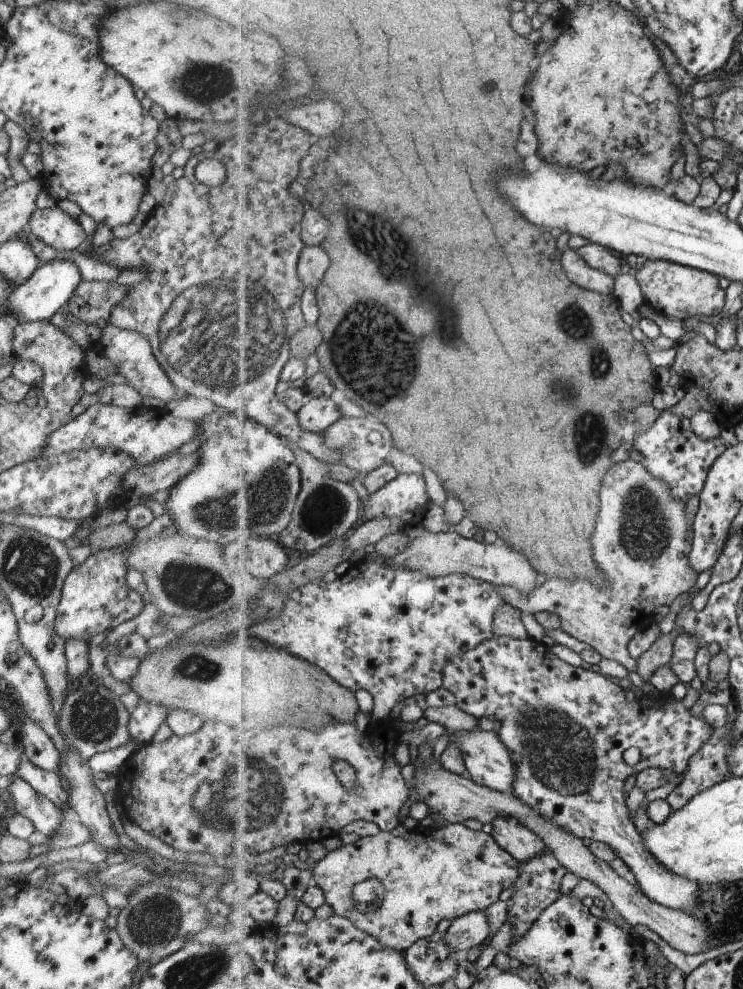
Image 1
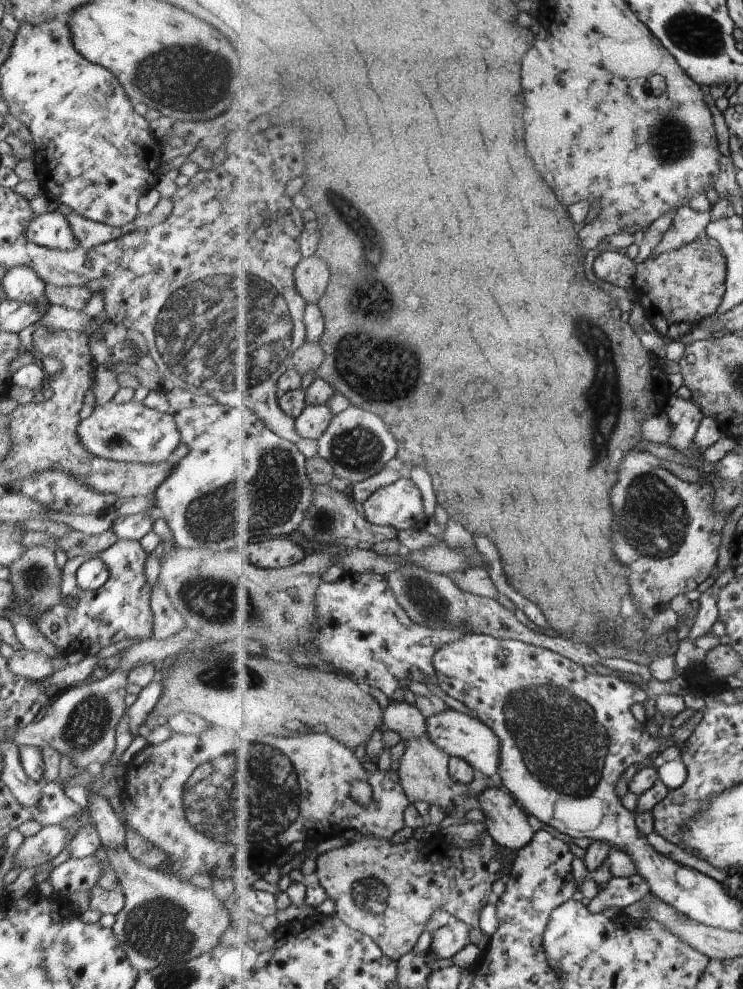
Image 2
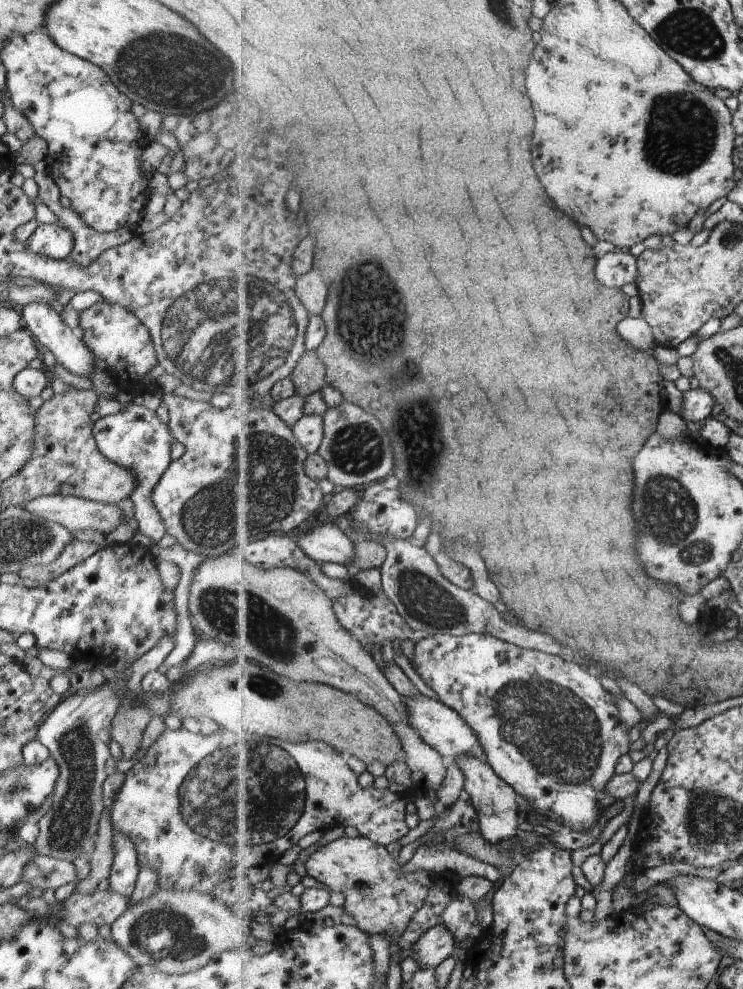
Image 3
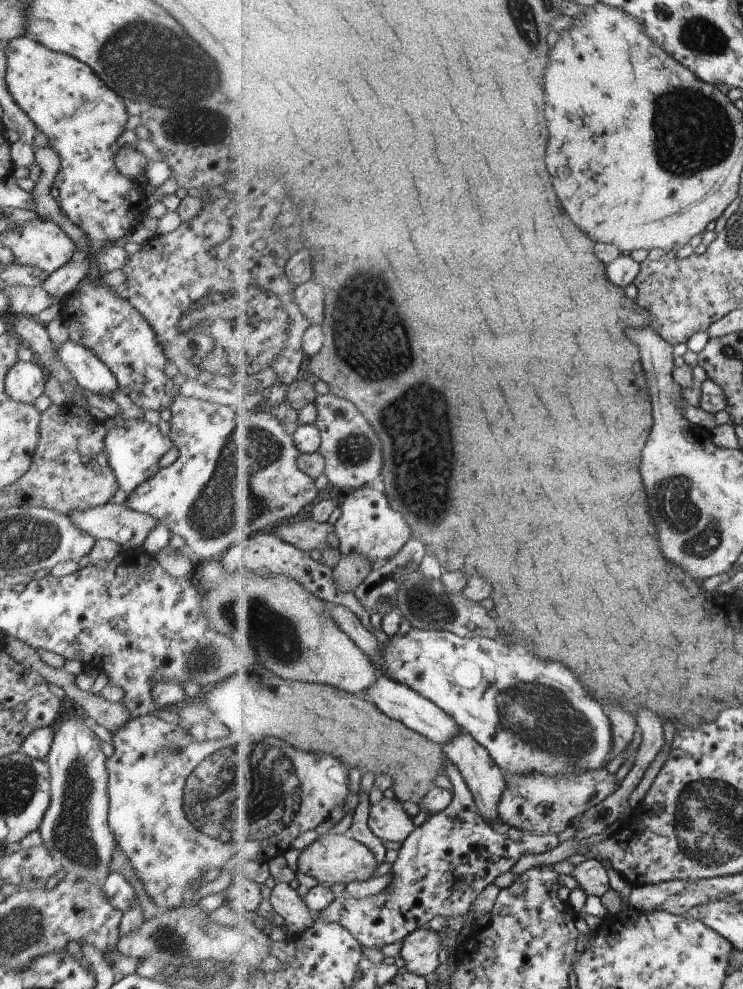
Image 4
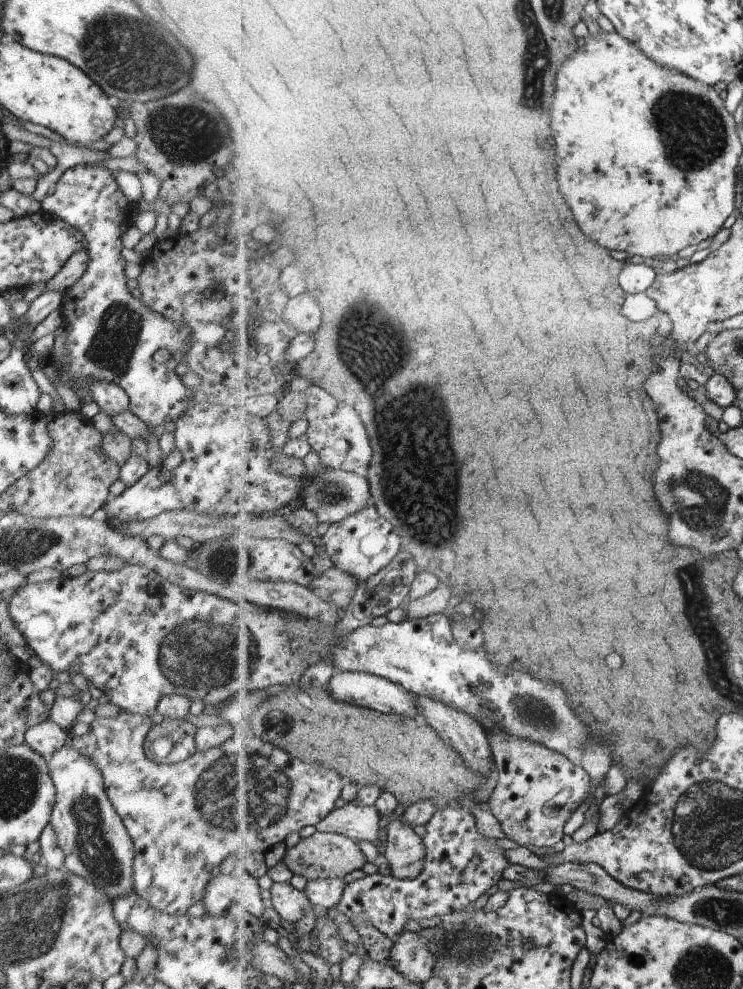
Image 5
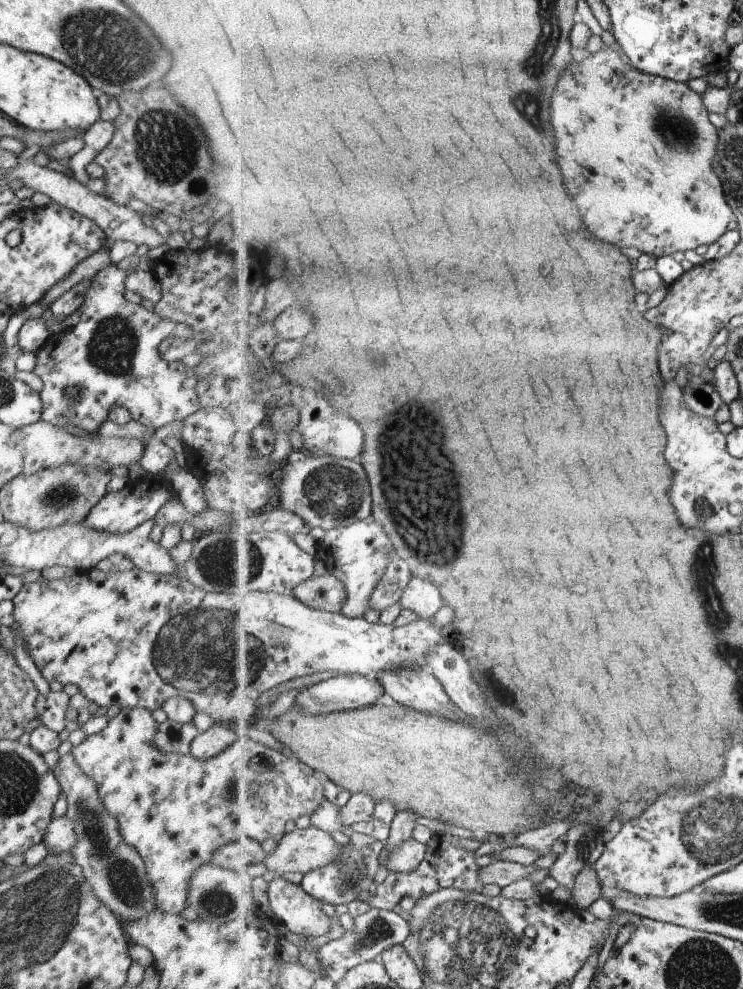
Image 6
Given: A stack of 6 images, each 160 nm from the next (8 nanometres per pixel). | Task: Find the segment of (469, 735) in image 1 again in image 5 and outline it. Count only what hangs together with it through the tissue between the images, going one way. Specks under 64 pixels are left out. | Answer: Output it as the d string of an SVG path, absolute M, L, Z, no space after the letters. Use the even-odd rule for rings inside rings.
M335 671L326 684L326 690L335 701L349 703L351 706L375 709L383 714L397 713L414 719L419 718L415 694L379 675L365 671Z

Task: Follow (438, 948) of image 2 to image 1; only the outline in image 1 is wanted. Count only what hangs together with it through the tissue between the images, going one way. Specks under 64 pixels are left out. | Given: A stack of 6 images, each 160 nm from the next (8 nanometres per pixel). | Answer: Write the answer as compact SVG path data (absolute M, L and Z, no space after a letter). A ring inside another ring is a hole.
M480 911L454 919L444 936L447 944L462 954L473 946L482 948L489 934L491 934L491 924L485 912Z

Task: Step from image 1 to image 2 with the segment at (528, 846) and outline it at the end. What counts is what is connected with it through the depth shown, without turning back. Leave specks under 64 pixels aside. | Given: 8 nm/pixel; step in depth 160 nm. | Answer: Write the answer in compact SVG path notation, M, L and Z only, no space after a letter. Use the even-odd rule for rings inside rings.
M489 787L478 795L477 800L485 818L483 829L501 848L519 852L533 840L536 831L529 824L529 814L511 793Z

